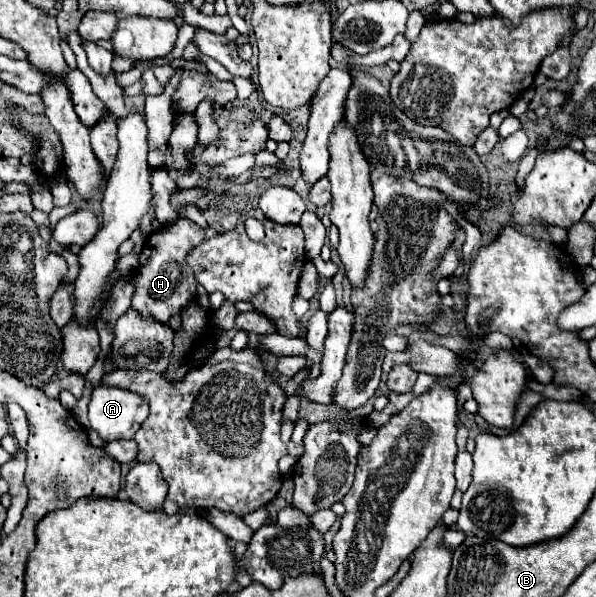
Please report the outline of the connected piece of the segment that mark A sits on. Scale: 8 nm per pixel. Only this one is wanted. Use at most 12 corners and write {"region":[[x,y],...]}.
{"region":[[106,385],[92,393],[90,427],[106,441],[132,439],[146,399]]}

